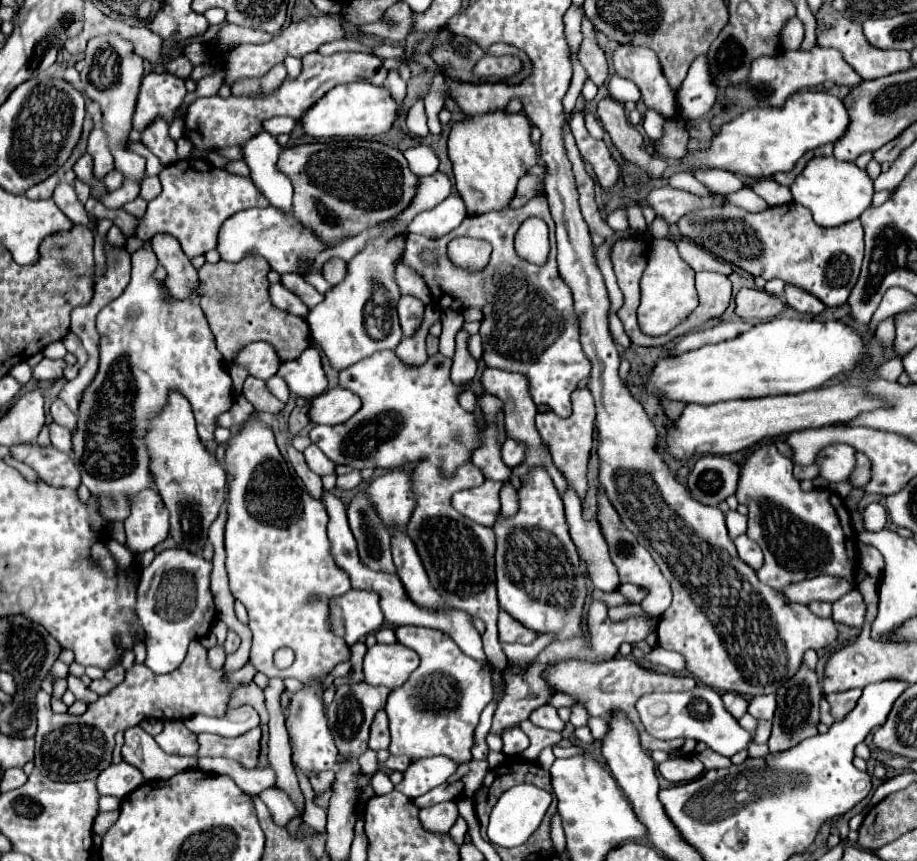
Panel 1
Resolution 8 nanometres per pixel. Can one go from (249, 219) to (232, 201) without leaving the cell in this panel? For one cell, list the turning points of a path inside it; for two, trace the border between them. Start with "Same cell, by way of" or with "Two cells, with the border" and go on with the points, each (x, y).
Two cells, with the border (216, 249), (219, 229), (231, 215), (245, 209), (270, 206)

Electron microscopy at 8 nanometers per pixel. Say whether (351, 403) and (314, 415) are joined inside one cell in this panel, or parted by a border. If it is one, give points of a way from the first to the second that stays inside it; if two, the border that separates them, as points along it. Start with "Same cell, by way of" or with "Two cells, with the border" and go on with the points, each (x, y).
Same cell, by way of (330, 411)

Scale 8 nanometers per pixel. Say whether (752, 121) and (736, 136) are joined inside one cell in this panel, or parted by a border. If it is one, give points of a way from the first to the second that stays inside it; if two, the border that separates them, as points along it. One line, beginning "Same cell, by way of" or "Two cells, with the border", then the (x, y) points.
Same cell, by way of (744, 132)

